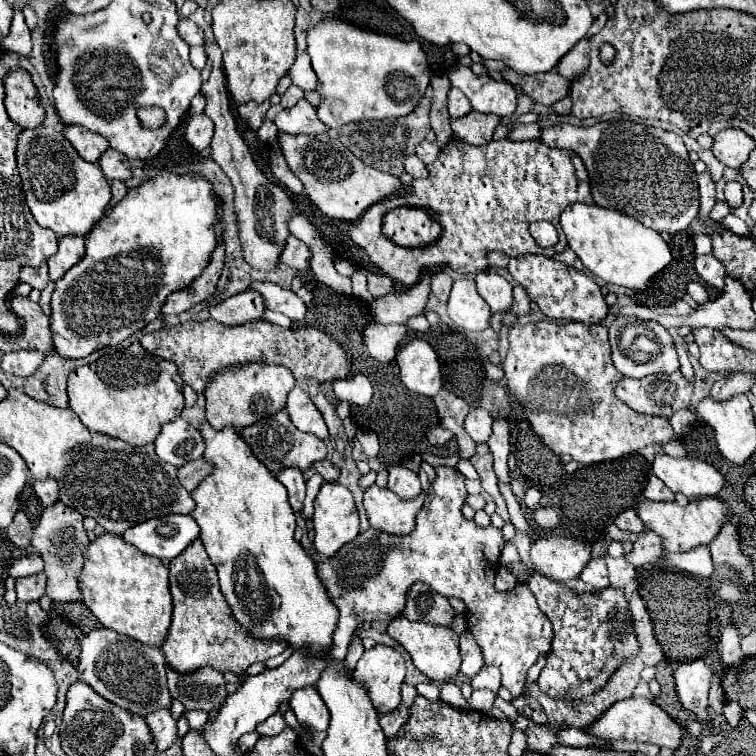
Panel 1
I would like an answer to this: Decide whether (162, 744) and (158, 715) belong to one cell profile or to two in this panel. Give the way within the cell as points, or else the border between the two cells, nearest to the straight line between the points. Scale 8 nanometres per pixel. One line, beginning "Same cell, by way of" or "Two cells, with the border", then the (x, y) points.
Same cell, by way of (166, 733), (165, 717)

